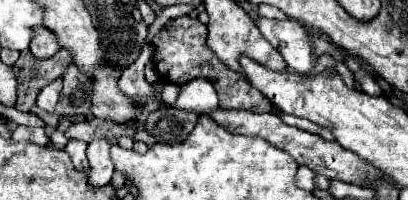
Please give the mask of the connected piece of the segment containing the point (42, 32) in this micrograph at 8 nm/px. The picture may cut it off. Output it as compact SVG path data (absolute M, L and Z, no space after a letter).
M37 28L35 30L35 38L33 38L33 44L29 46L29 50L33 52L33 56L45 60L45 58L51 58L59 52L59 42L57 42L57 36L47 30L47 28Z

